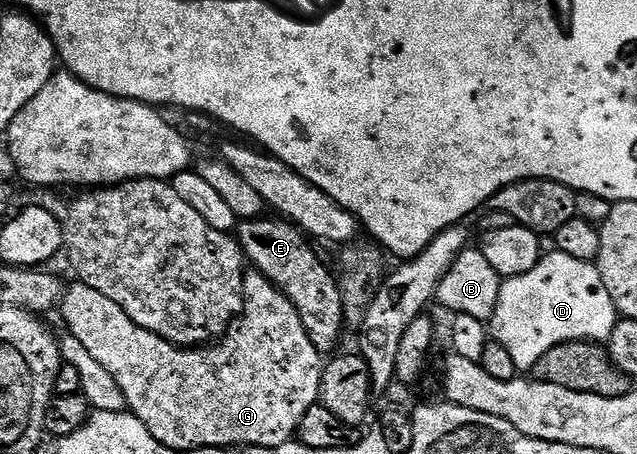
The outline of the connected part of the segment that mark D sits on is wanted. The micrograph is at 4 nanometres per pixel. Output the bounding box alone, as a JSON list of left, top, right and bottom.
[491,249,618,372]

